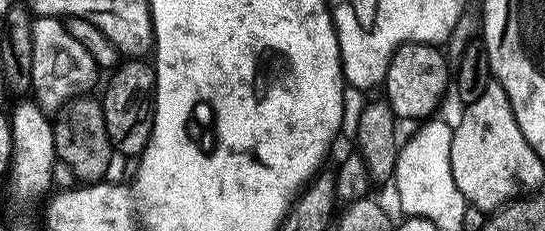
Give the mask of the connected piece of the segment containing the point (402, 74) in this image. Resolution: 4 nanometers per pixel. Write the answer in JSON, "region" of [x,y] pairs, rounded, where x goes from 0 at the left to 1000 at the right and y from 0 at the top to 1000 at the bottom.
{"region":[[[741,186],[721,234],[706,320],[703,390],[721,494],[730,519],[765,515],[780,524],[796,494],[809,446],[817,390],[828,377],[828,290],[818,242],[793,186]]]}

